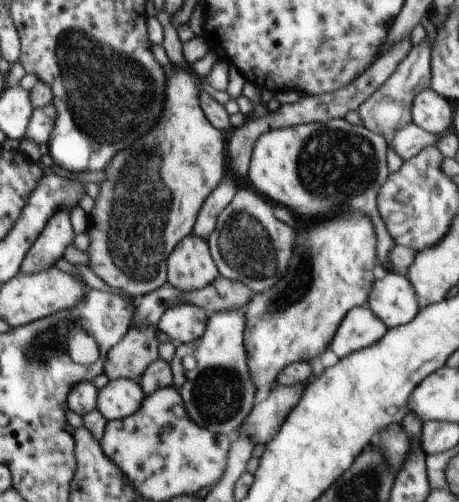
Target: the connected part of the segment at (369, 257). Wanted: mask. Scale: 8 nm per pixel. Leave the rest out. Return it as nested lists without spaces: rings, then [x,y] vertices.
[[[357,210],[345,211],[331,221],[319,223],[297,233],[288,268],[273,288],[258,293],[246,305],[244,346],[253,385],[273,385],[277,375],[295,361],[311,361],[330,347],[343,318],[351,309],[367,305],[375,279],[380,275],[377,258],[377,237],[373,223]]]

